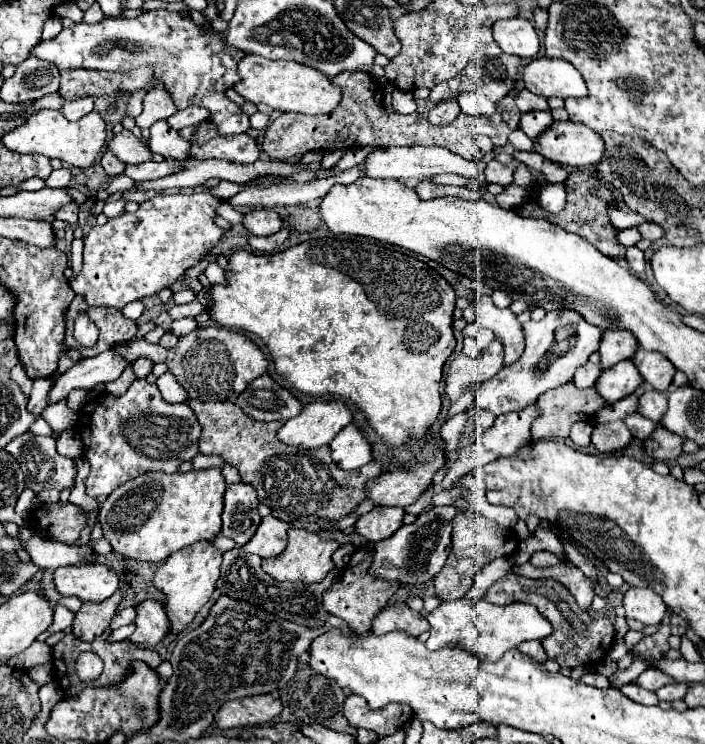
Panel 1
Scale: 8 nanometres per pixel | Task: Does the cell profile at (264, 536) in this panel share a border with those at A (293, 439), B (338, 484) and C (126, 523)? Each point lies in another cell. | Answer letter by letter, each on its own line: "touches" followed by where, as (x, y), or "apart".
A: apart
B: touches (280, 519)
C: apart

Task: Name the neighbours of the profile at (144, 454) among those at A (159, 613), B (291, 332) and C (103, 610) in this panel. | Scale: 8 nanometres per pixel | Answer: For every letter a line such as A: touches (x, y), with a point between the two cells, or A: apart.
A: apart
B: apart
C: apart

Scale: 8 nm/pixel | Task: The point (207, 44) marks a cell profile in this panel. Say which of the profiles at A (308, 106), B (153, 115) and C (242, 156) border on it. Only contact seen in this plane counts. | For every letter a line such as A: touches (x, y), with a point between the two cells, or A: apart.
A: touches (238, 72)
B: touches (171, 99)
C: touches (232, 134)

